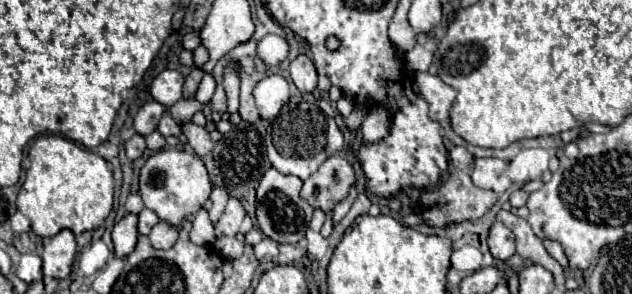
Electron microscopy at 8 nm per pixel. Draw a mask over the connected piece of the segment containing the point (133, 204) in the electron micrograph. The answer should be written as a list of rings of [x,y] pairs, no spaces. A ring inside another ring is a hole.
[[[132,192],[132,194],[128,196],[126,210],[128,210],[130,214],[140,214],[140,212],[144,210],[144,202],[142,202],[142,198],[140,198],[140,194],[138,194],[138,192]]]

